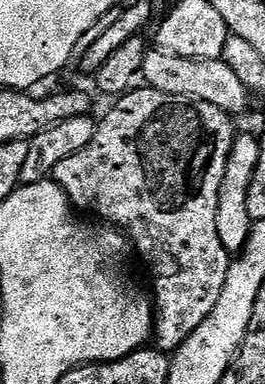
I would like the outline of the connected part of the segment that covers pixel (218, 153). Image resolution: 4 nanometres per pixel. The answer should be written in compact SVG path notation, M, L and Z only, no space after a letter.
M137 87L132 91L116 98L115 105L117 109L113 109L105 118L100 118L97 121L97 130L95 131L95 139L91 139L91 143L87 143L87 147L83 147L83 151L75 151L75 155L67 155L67 159L63 159L63 163L59 163L59 167L55 167L52 175L52 180L56 181L57 186L64 191L69 197L69 203L73 206L74 210L81 211L81 209L90 209L94 213L94 218L100 219L102 222L108 223L120 230L122 230L127 238L128 244L137 248L137 253L143 260L149 264L149 273L153 276L153 293L151 292L151 301L155 306L153 314L153 331L152 336L155 338L156 348L160 349L166 355L176 353L177 348L183 343L187 343L187 339L191 339L191 331L195 331L195 327L199 327L199 323L203 323L203 319L207 319L207 315L211 315L211 310L214 309L215 303L219 303L219 295L223 291L223 283L227 283L227 271L231 264L231 255L223 247L222 241L219 240L219 231L215 231L215 211L219 207L219 183L223 183L223 171L227 167L227 155L233 146L233 138L235 136L235 128L233 129L234 118L230 114L219 111L219 107L211 107L211 103L199 103L191 99L183 99L179 95L167 95L163 91L155 91L148 87Z

